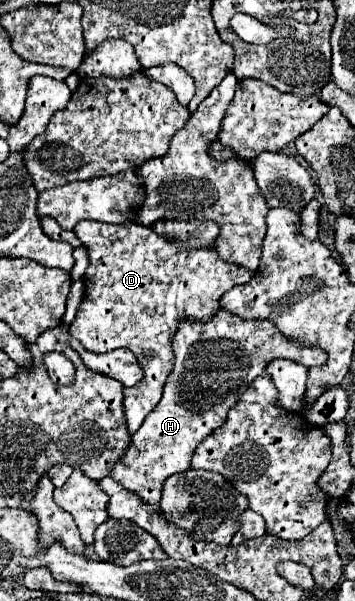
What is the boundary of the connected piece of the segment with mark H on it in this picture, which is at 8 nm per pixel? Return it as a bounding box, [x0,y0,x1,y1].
[109,309,325,509]

